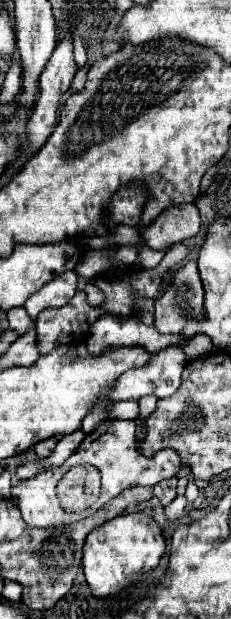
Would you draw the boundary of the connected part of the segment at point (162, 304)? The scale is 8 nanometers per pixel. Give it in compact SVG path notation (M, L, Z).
M189 260L177 270L175 280L155 300L155 328L163 334L181 332L189 318L203 312L203 286L197 262Z

